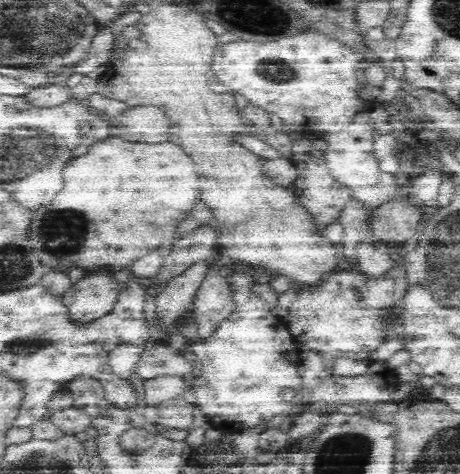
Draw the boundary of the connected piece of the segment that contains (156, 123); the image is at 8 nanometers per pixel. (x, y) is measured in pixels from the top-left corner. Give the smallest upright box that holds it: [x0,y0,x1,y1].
[110,105,170,144]

